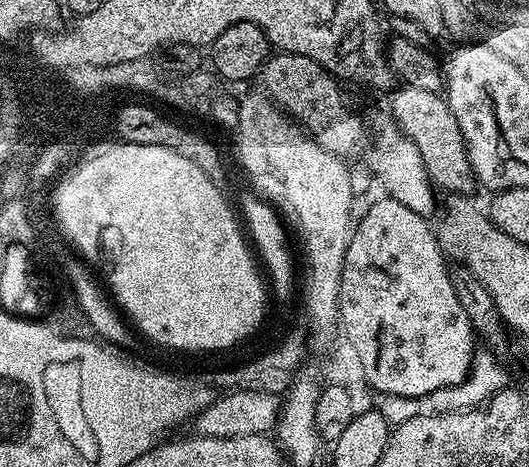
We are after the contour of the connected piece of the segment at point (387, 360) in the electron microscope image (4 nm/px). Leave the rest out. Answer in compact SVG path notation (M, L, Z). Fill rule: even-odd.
M381 196L378 202L370 204L362 218L360 215L345 253L341 302L345 307L349 344L356 365L357 362L361 365L366 380L381 396L394 394L425 400L439 388L458 386L473 368L475 327L453 286L450 263L437 242L434 227L425 222L428 222L426 215L411 212L399 200Z

